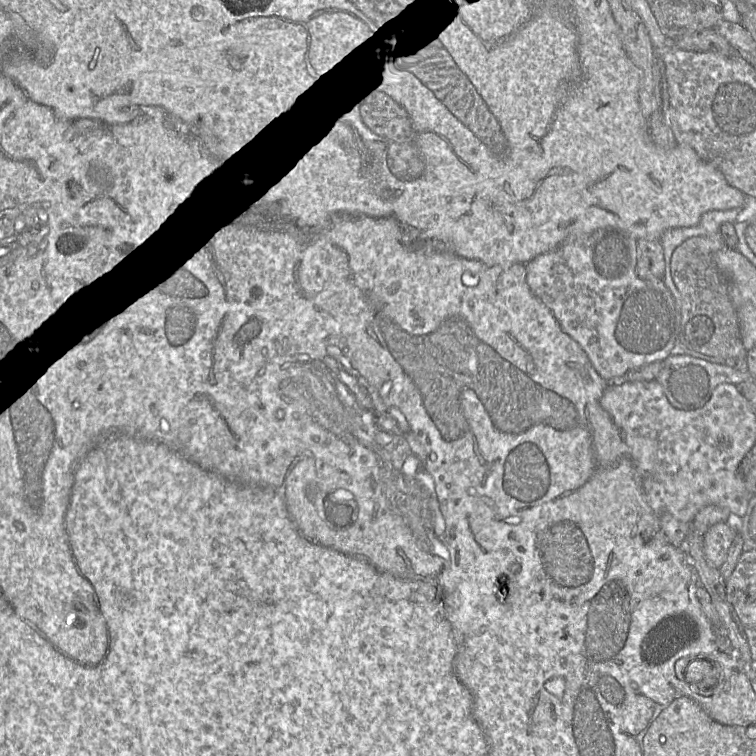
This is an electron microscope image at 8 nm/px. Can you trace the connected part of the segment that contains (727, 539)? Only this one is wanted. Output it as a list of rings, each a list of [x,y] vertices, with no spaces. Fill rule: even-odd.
[[[725,522],[712,525],[704,533],[704,554],[708,562],[717,569],[723,565],[736,532]]]

